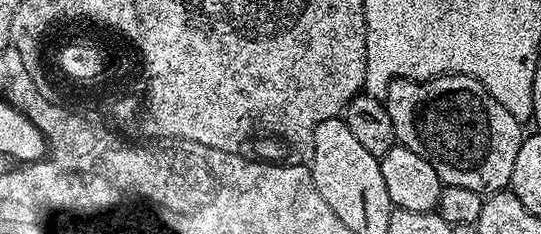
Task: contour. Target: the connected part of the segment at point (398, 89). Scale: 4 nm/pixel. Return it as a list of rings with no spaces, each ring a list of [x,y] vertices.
[[[465,74],[427,80],[396,78],[384,91],[382,103],[393,139],[426,160],[444,186],[500,192],[509,185],[522,126],[490,101],[480,83]]]

